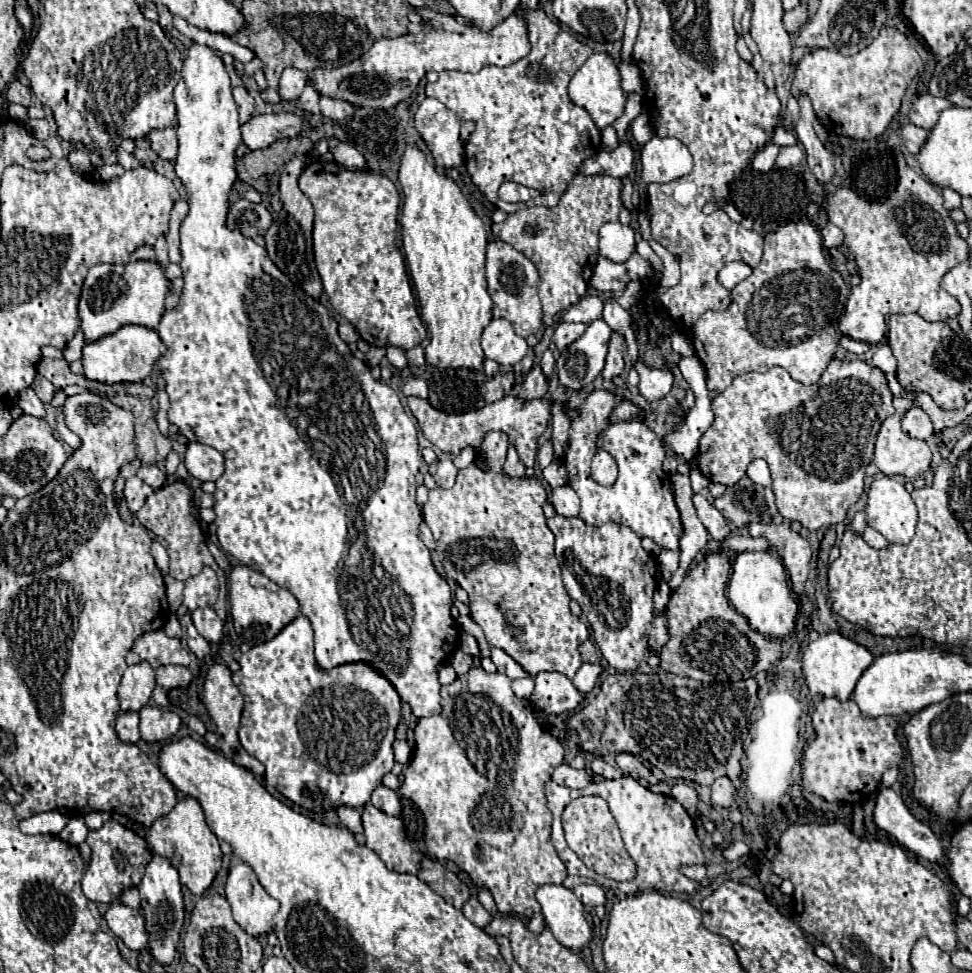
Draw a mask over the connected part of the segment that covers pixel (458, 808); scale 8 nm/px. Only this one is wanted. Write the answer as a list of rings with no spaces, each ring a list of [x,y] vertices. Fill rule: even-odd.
[[[469,668],[469,672],[457,676],[453,684],[441,686],[441,708],[441,714],[417,720],[413,728],[415,752],[403,766],[403,782],[397,792],[413,800],[423,812],[425,844],[431,856],[451,860],[465,870],[475,886],[493,894],[501,914],[529,920],[541,912],[539,902],[535,902],[535,890],[549,882],[561,884],[567,878],[567,868],[551,846],[551,810],[545,798],[545,782],[551,778],[553,768],[563,762],[565,750],[561,742],[539,724],[531,701],[517,698],[511,690],[511,680],[499,672],[491,674],[483,668]],[[453,722],[461,722],[457,734],[475,734],[475,748],[479,746],[481,760],[487,760],[483,770],[477,770],[467,758],[465,742],[453,734]]]

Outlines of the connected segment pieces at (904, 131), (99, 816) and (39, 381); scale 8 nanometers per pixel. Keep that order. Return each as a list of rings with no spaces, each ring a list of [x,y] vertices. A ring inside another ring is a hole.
[[[905,124],[901,126],[901,138],[907,146],[907,150],[911,154],[917,154],[921,150],[921,146],[925,144],[925,138],[927,138],[927,130],[915,126],[915,124]]]
[[[89,812],[89,814],[83,816],[83,820],[85,820],[89,830],[99,830],[109,818],[111,818],[109,812]]]
[[[37,374],[35,380],[33,380],[33,390],[37,392],[39,398],[43,398],[43,402],[49,402],[49,400],[53,398],[53,394],[55,394],[55,386],[53,386],[49,380],[41,378],[39,374]]]

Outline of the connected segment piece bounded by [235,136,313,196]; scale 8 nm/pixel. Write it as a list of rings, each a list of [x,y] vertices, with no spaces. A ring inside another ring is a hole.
[[[295,136],[295,138],[277,140],[277,142],[273,142],[273,146],[265,148],[265,150],[251,151],[249,154],[245,154],[243,158],[237,158],[235,164],[237,178],[254,188],[261,196],[273,196],[273,194],[279,192],[279,182],[277,182],[277,188],[271,192],[268,178],[279,178],[279,174],[283,170],[283,164],[288,162],[291,156],[295,154],[307,154],[311,148],[313,148],[313,142],[307,136]]]

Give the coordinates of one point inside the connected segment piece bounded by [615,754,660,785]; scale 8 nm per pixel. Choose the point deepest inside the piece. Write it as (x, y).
(630, 764)

